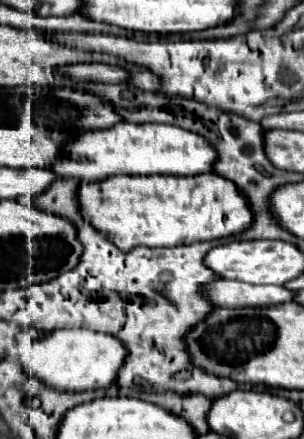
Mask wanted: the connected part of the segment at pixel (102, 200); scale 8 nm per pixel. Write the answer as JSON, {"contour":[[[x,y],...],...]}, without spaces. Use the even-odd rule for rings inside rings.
{"contour":[[[198,174],[198,176],[110,176],[102,182],[82,184],[78,190],[78,202],[90,224],[104,232],[120,250],[132,250],[134,246],[180,246],[202,240],[216,240],[242,234],[254,222],[250,204],[242,190],[224,176]]]}

